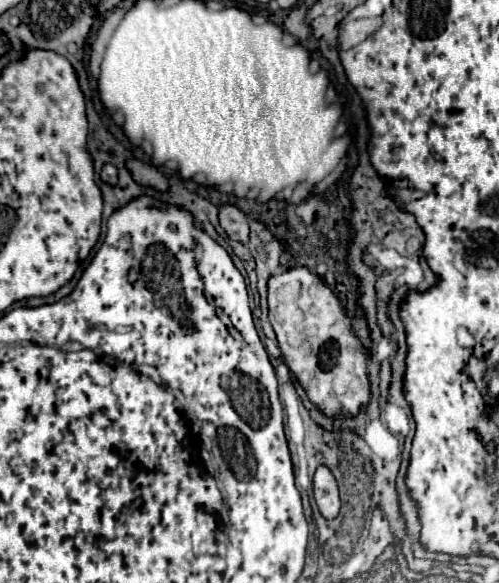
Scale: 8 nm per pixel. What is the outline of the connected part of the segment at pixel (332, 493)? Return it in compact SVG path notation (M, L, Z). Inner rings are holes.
M319 467L313 477L313 493L317 507L325 519L335 519L339 515L341 499L337 481L327 467Z

